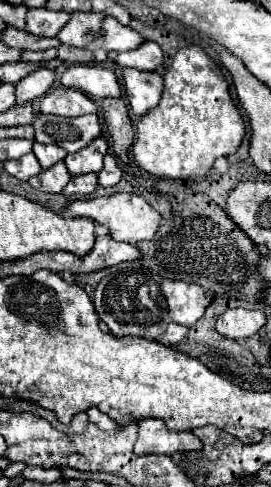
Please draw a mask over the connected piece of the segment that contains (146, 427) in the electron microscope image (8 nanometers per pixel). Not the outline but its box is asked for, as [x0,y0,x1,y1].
[135,418,201,456]

